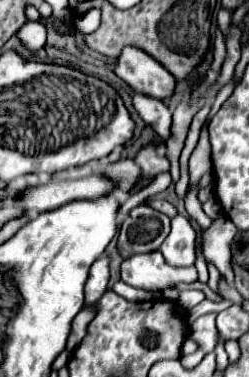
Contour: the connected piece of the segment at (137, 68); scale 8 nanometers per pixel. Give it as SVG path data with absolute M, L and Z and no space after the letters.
M127 46L121 52L115 74L125 80L133 90L159 100L173 96L177 86L177 78L163 64L157 64L153 56L149 56L145 50L133 46Z

